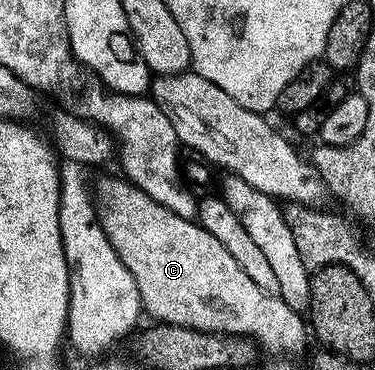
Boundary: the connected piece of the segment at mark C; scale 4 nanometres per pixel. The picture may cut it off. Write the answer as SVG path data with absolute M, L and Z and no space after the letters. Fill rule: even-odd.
M117 176L117 178L104 178L100 182L100 194L98 190L98 221L106 232L114 252L118 252L118 256L122 260L122 264L126 264L130 276L134 276L134 284L138 284L138 292L140 293L140 305L147 317L149 314L152 320L155 320L157 323L169 326L185 326L191 330L200 330L203 334L234 334L243 336L254 340L257 347L264 349L265 346L272 354L292 354L295 350L303 348L304 330L306 334L305 319L303 322L300 319L303 317L297 311L291 310L277 295L268 294L262 288L258 288L258 284L254 284L254 280L250 280L250 276L246 276L246 272L242 272L242 264L238 264L238 260L234 260L234 256L230 252L226 252L223 244L218 240L214 240L214 236L210 236L210 232L206 232L206 228L201 226L199 221L183 218L182 216L174 216L174 212L170 212L170 208L162 208L162 204L150 200L150 196L146 196L146 192L142 192L137 186L133 186L131 182L120 176Z

